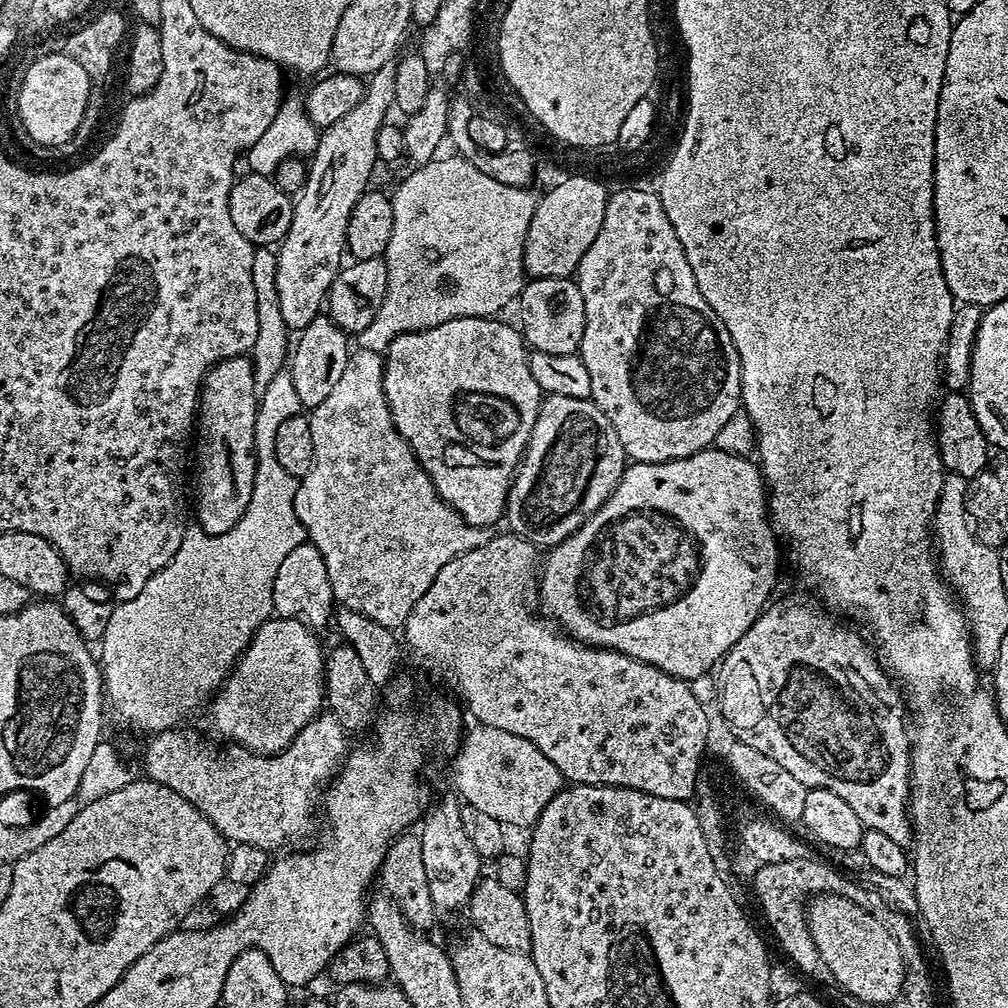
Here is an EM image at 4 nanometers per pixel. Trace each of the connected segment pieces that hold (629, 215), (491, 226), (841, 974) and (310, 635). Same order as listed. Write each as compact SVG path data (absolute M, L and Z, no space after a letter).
M644 186L630 187L634 188L620 188L609 195L606 218L602 218L602 230L598 230L598 238L590 242L590 250L582 254L582 262L575 270L576 285L582 290L582 302L586 306L586 326L578 354L582 362L586 362L586 371L590 373L590 399L600 407L602 414L606 414L606 418L610 418L610 426L614 426L618 442L622 442L625 457L637 464L657 464L686 458L715 445L719 430L742 408L740 359L730 338L730 330L726 330L722 318L710 310L710 302L702 298L702 290L698 290L698 282L694 282L694 270L690 270L690 262L686 262L686 250L682 250L682 242L678 242L676 225L670 222L670 218L666 218L666 210L659 195L648 193Z
M459 154L451 155L433 158L412 170L397 186L396 196L391 197L394 230L382 257L388 264L388 292L382 309L385 341L407 332L421 332L454 318L495 317L524 290L524 243L537 197L531 196L528 188L494 182Z
M818 896L807 905L808 925L814 942L818 946L818 954L822 954L822 962L830 970L832 980L840 983L845 993L875 1006L885 1006L892 1000L900 998L903 990L904 966L898 942L886 932L886 928L876 922L866 911L846 897Z
M269 618L264 625L252 635L252 642L248 645L243 656L236 661L231 669L230 675L223 684L220 685L218 691L211 697L210 709L212 708L212 728L220 736L225 736L226 739L232 740L233 745L241 748L247 748L248 751L257 754L279 754L284 749L292 745L292 739L309 724L309 722L320 715L326 704L326 685L324 682L324 662L326 659L325 649L320 649L320 640L313 629L305 626L303 619L300 618Z

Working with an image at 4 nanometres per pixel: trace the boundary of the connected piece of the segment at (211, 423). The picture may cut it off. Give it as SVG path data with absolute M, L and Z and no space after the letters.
M247 355L226 358L208 369L200 385L194 421L194 520L211 536L226 534L226 530L246 514L246 506L250 506L256 473L254 418L257 407L254 367Z

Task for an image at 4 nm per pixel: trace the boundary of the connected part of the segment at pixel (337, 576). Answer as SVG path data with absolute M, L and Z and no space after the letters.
M372 348L351 353L342 379L326 402L307 413L314 437L314 462L299 481L294 514L304 527L307 543L313 544L326 562L332 599L391 630L407 622L415 603L438 578L438 570L454 558L482 546L490 538L488 528L467 524L438 494L434 482L396 432L384 393L384 356Z

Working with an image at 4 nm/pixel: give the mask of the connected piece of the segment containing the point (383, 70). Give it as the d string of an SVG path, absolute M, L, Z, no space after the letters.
M395 63L382 66L371 76L367 77L362 102L354 106L348 114L338 118L334 126L323 129L319 133L316 142L316 151L311 153L312 165L308 168L308 177L304 180L304 189L300 197L295 197L292 206L292 221L290 230L284 235L276 252L276 297L278 298L278 310L282 310L282 322L289 330L299 330L310 326L316 316L321 315L325 307L328 291L334 282L334 278L340 273L340 269L346 260L346 245L348 243L348 223L352 217L354 206L358 198L369 191L372 180L372 171L378 165L376 154L376 139L378 130L386 123L384 116L395 105L394 98L394 74Z

